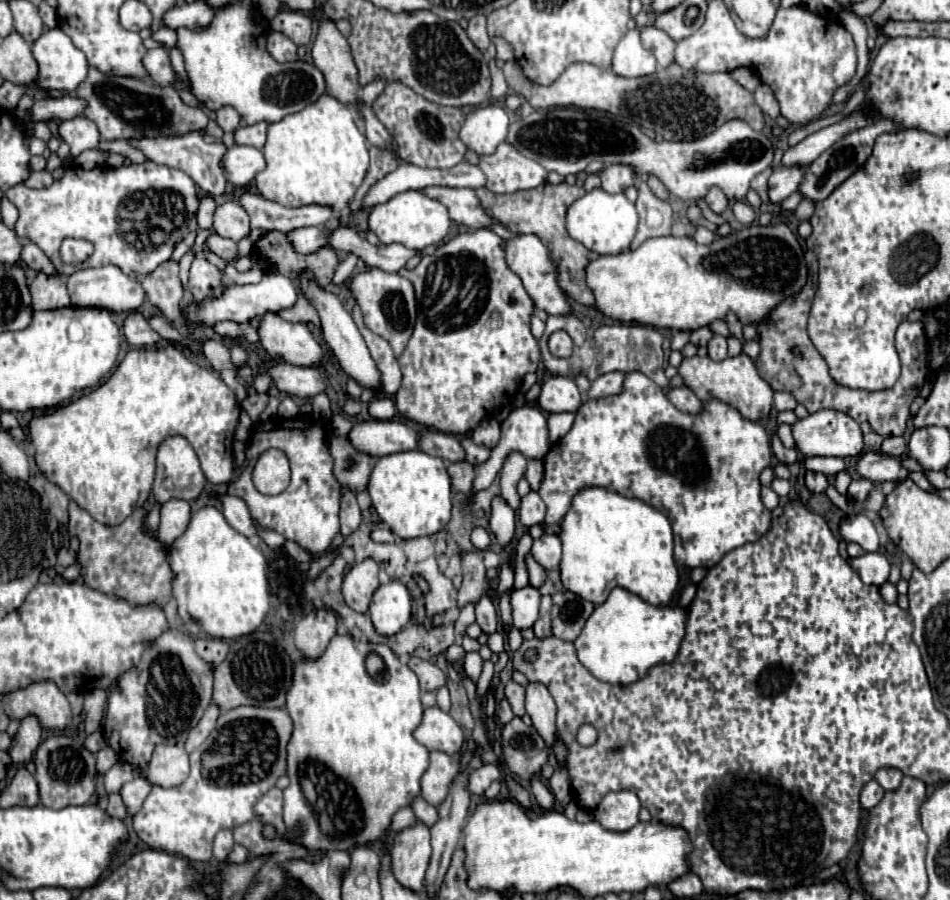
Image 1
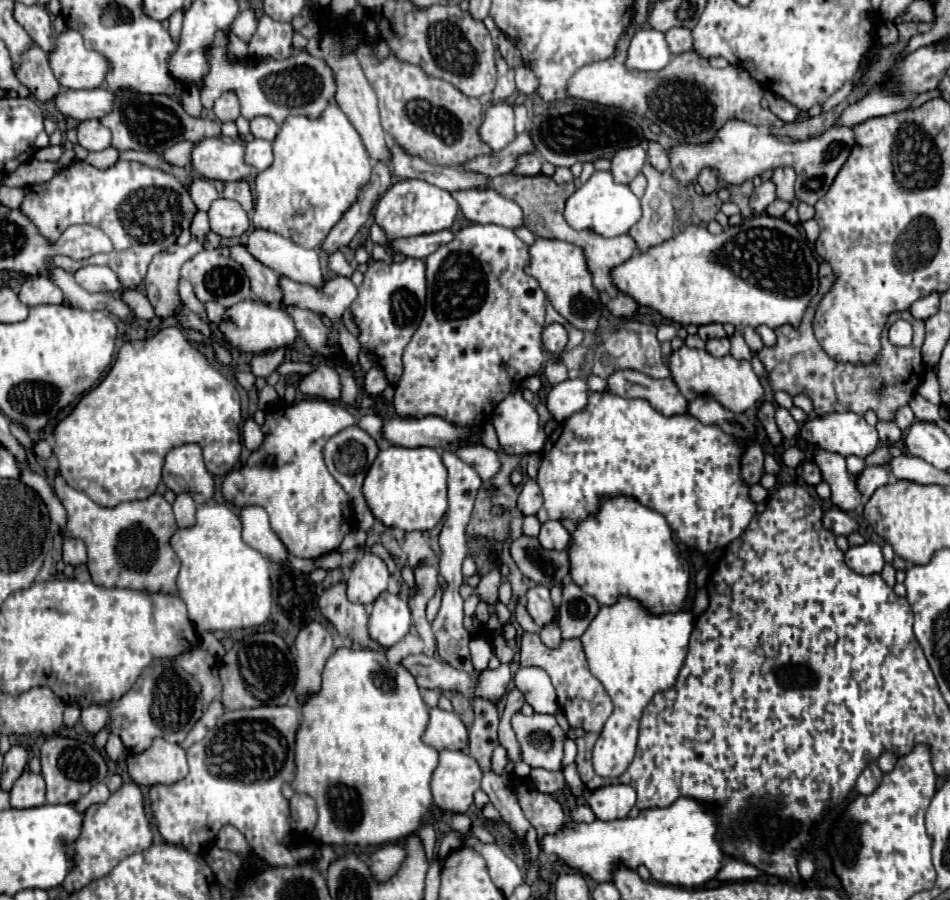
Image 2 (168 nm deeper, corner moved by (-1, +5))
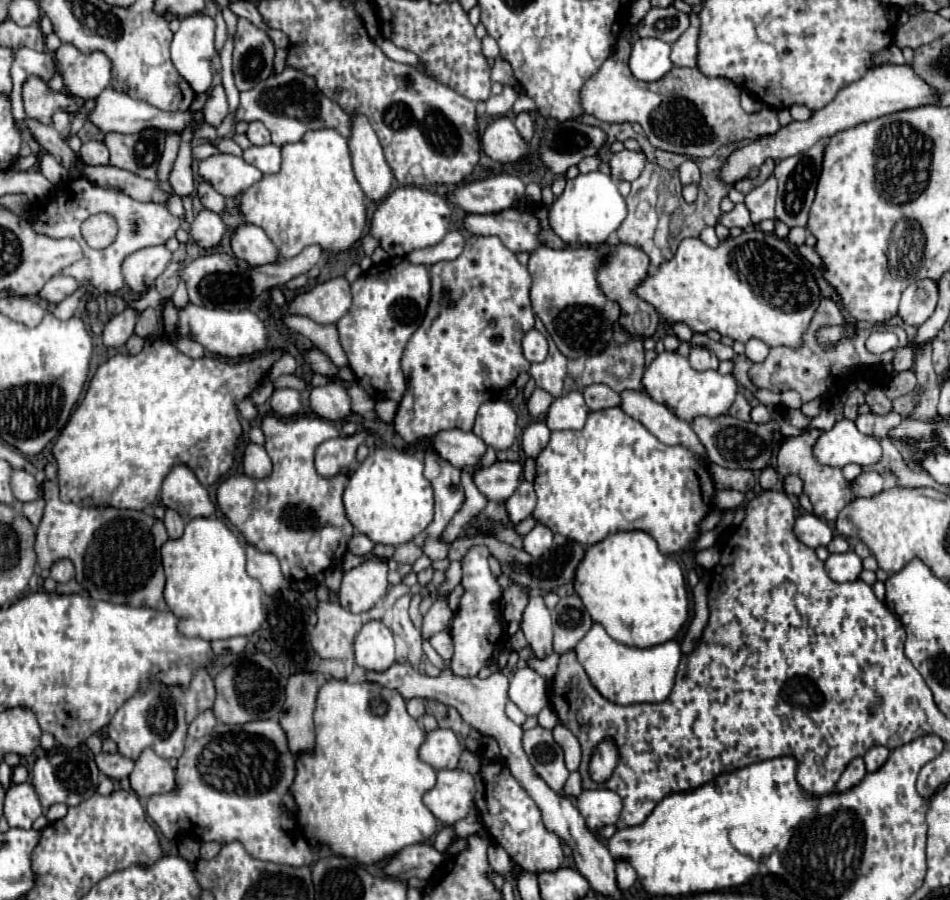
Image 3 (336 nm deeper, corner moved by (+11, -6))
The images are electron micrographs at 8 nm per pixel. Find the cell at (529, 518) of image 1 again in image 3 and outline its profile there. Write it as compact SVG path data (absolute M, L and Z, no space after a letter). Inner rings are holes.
M522 481L518 485L518 489L514 491L514 495L506 501L506 511L510 521L516 525L522 519L530 517L532 511L536 507L536 495L534 495L534 487L528 481Z

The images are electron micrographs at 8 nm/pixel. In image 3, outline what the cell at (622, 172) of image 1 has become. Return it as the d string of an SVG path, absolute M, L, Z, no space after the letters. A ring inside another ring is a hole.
M620 151L620 153L614 153L610 157L610 175L614 181L634 181L640 171L644 169L646 165L646 157L644 153L634 153L634 151Z

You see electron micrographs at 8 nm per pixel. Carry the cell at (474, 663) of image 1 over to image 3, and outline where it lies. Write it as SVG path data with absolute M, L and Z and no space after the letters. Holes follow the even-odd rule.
M484 545L470 547L470 551L462 559L462 585L464 595L460 599L460 609L452 621L452 639L454 639L454 657L452 657L452 673L454 675L478 675L482 667L488 665L492 655L500 649L502 641L502 619L498 611L500 585L488 567L488 549Z

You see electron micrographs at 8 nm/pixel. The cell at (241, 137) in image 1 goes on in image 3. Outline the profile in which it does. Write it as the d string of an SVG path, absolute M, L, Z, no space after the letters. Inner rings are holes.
M252 121L248 125L246 135L248 135L248 139L250 139L252 145L266 145L266 143L270 143L270 133L264 127L264 123L260 123L260 121Z

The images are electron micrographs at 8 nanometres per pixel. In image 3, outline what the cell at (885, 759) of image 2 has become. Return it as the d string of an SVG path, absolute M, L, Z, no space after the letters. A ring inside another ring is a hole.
M872 747L870 751L866 751L866 755L864 755L864 763L866 763L866 771L868 773L874 773L874 771L878 771L884 763L886 763L886 759L888 759L888 755L890 755L890 749L886 749L886 747Z

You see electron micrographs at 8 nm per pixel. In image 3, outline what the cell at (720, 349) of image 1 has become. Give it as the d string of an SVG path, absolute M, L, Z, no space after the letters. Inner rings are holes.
M692 347L690 351L690 365L696 371L706 371L706 369L718 369L718 357L714 353L710 353L708 349L702 347Z

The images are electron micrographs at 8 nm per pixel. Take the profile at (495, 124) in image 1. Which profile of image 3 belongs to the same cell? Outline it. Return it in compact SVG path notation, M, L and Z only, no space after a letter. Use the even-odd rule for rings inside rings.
M508 117L494 119L482 139L482 151L496 163L516 163L528 151L528 143L522 141L514 123Z

